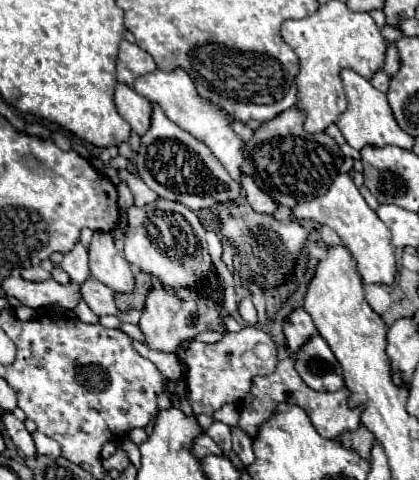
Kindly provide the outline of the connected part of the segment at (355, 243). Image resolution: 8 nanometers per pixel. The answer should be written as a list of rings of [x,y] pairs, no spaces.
[[[339,173],[323,195],[315,197],[309,203],[297,205],[293,209],[293,215],[295,219],[311,219],[319,225],[329,225],[331,229],[335,229],[343,245],[351,251],[353,259],[357,261],[357,269],[359,275],[363,277],[363,283],[383,283],[383,285],[393,283],[397,267],[395,267],[395,249],[389,243],[391,231],[377,217],[377,213],[365,203],[363,195],[355,187],[353,177],[349,173]]]

